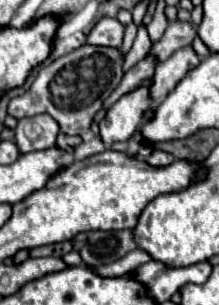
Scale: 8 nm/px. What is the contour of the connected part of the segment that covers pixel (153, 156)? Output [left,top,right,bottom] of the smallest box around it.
[146,151,174,167]

